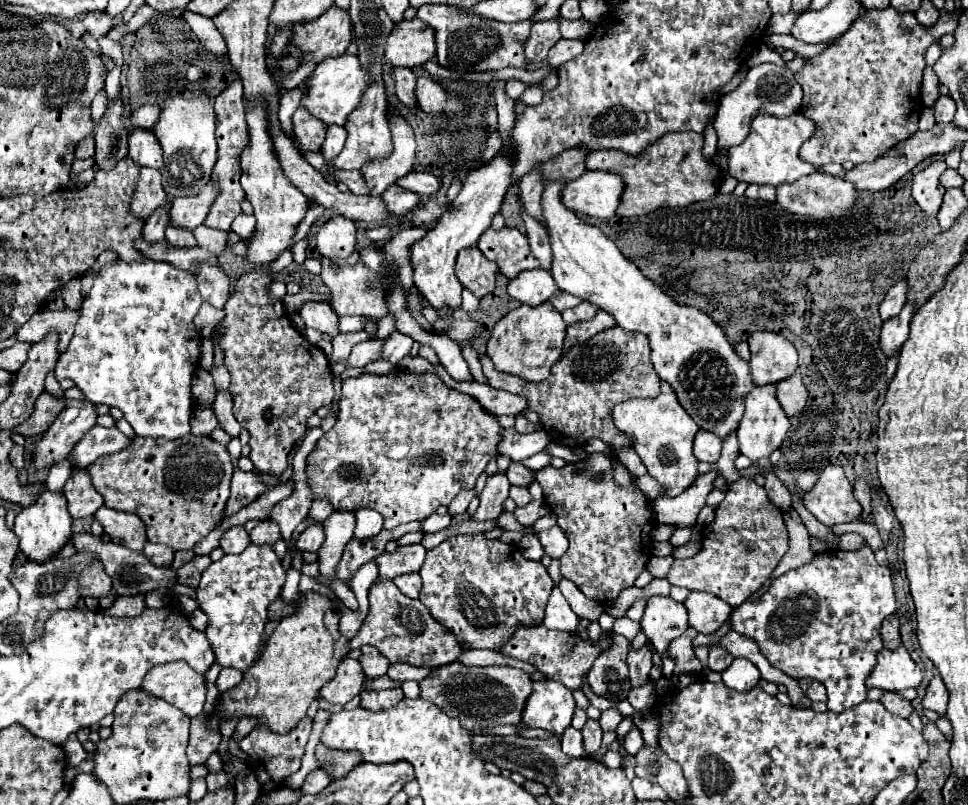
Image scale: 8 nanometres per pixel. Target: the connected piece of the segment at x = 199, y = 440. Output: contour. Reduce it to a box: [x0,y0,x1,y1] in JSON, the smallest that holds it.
[88,434,232,550]

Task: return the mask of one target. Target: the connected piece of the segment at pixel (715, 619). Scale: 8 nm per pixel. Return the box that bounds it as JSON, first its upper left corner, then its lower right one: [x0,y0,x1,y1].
[684,592,732,634]

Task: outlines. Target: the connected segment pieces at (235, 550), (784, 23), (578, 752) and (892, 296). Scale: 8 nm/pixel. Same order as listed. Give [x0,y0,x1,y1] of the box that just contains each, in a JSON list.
[[220,526,250,554],[768,12,796,34],[562,726,586,758],[880,280,904,322]]

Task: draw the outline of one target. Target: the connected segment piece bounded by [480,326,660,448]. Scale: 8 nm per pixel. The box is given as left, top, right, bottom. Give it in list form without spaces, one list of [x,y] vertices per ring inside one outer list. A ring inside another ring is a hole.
[[[620,326],[608,332],[604,330],[604,334],[596,334],[584,344],[572,346],[542,382],[528,382],[498,372],[486,354],[480,356],[480,364],[492,388],[524,396],[528,400],[526,408],[540,416],[542,428],[548,432],[550,440],[568,448],[584,446],[590,438],[600,438],[616,448],[628,446],[628,438],[624,438],[612,422],[612,406],[630,398],[654,398],[660,392],[660,378],[650,364],[648,338],[644,338],[644,334],[626,332]]]

